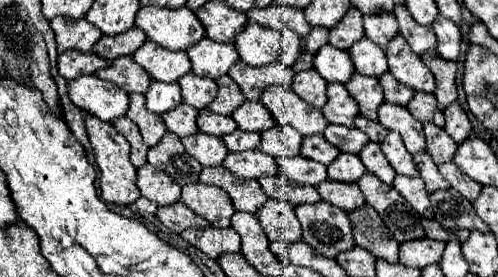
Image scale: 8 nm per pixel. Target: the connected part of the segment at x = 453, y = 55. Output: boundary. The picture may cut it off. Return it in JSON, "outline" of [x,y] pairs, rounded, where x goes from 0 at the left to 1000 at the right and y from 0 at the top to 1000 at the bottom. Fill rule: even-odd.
{"outline":[[[878,61],[869,83],[869,112],[878,126],[878,184],[898,220],[918,220],[922,170],[926,170],[926,112],[910,76],[898,76],[894,61]]]}

